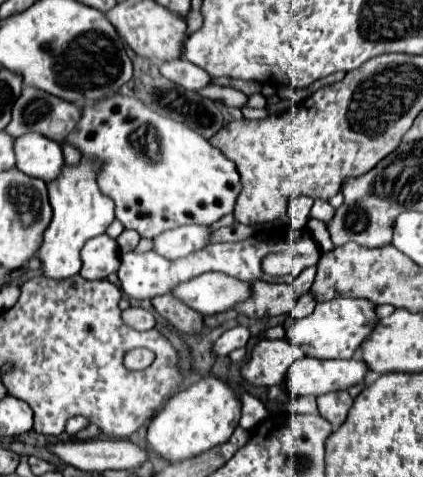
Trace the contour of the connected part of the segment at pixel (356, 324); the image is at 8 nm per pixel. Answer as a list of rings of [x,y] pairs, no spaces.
[[[354,299],[324,301],[324,303],[316,305],[312,315],[294,319],[292,327],[288,329],[288,339],[290,341],[296,339],[308,357],[352,359],[358,355],[362,341],[366,341],[366,337],[370,335],[370,329],[374,329],[376,321],[378,321],[378,317],[376,317],[374,305],[370,305],[370,301],[354,301]]]

